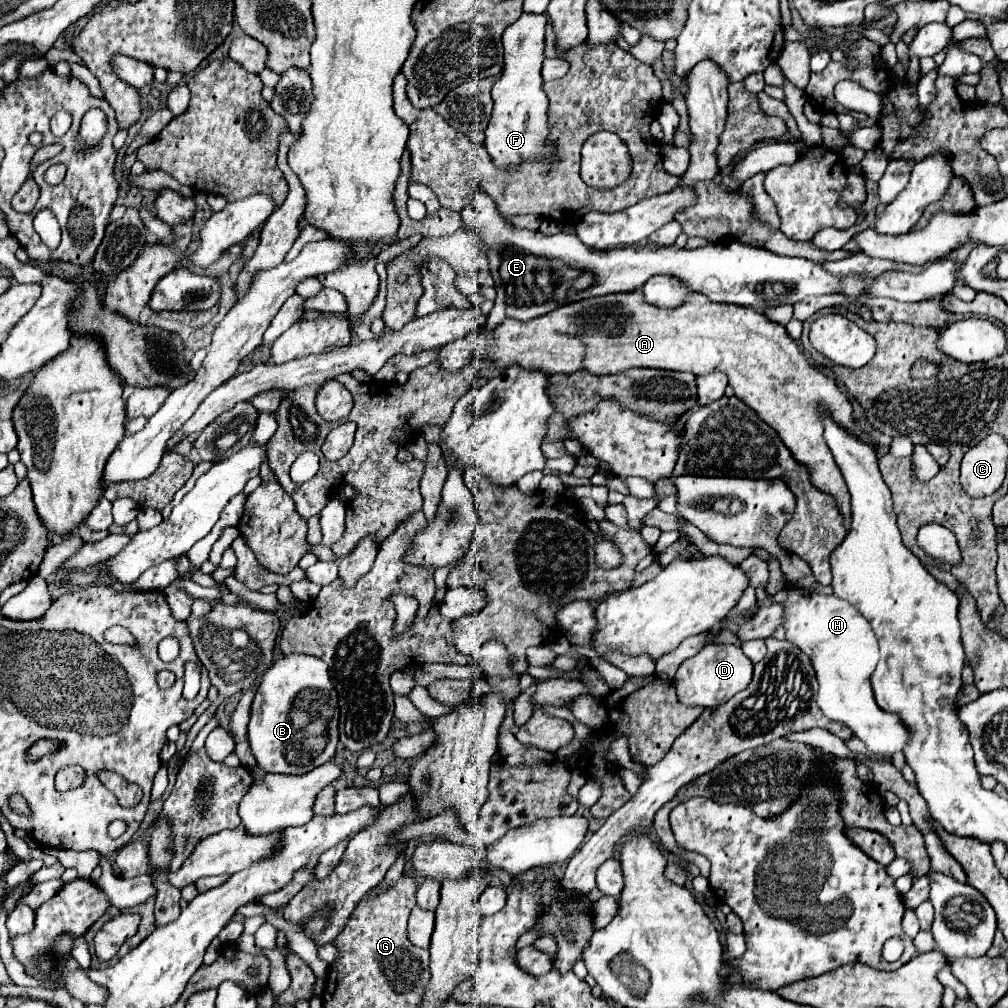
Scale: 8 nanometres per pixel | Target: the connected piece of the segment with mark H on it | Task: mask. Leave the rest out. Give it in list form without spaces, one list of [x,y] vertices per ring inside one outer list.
[[[802,586],[790,592],[784,604],[786,640],[810,656],[820,684],[818,706],[824,716],[846,724],[872,754],[892,758],[896,752],[904,752],[906,744],[910,744],[910,732],[906,732],[906,724],[898,714],[878,708],[868,680],[878,662],[878,642],[866,618],[852,604]]]

